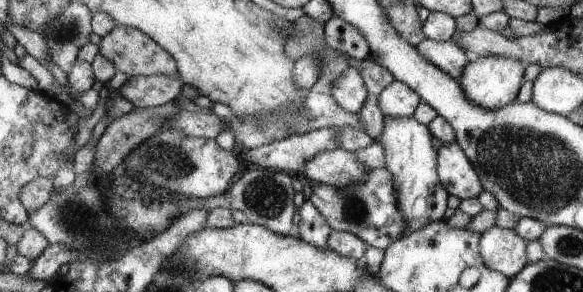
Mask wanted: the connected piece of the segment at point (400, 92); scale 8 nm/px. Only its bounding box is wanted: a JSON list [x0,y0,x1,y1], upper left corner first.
[377,80,422,119]

